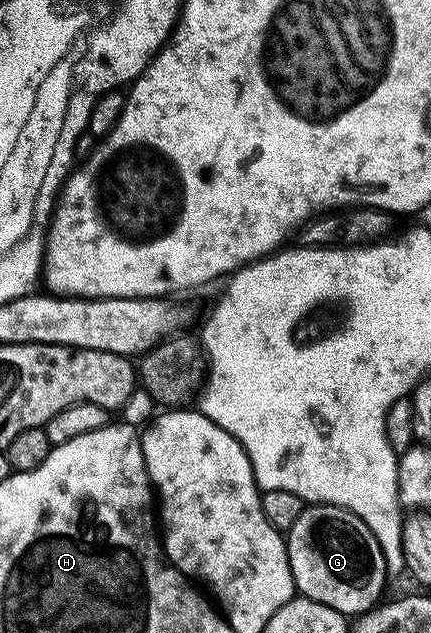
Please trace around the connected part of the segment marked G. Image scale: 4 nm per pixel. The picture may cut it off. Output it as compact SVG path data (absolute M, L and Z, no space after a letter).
M306 504L299 519L295 519L295 527L287 530L287 548L293 583L300 596L309 597L346 615L366 613L382 600L381 592L385 589L387 578L385 556L371 527L367 527L367 523L363 523L363 519L351 511L341 509L338 505Z

